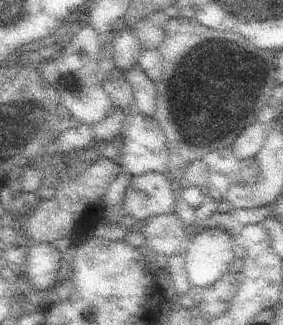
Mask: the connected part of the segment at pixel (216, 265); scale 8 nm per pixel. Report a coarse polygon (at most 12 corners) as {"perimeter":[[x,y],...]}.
{"perimeter":[[200,226],[186,252],[192,288],[216,284],[236,260],[232,234]]}

